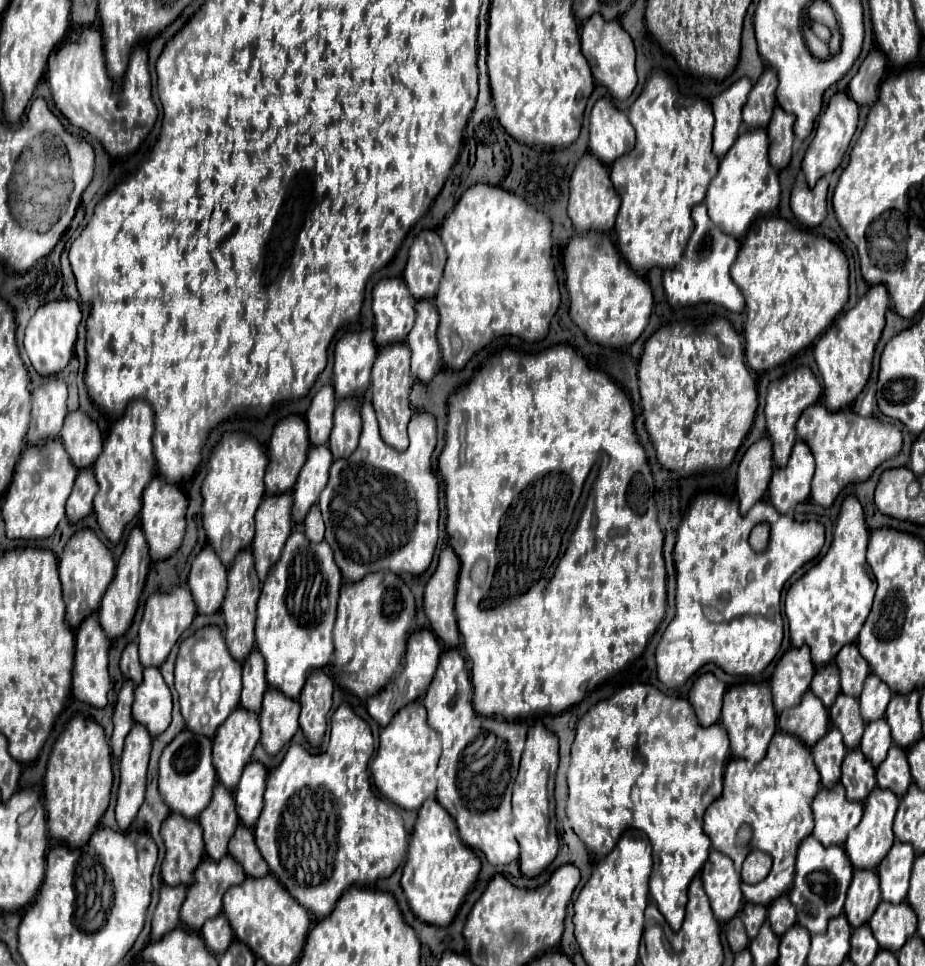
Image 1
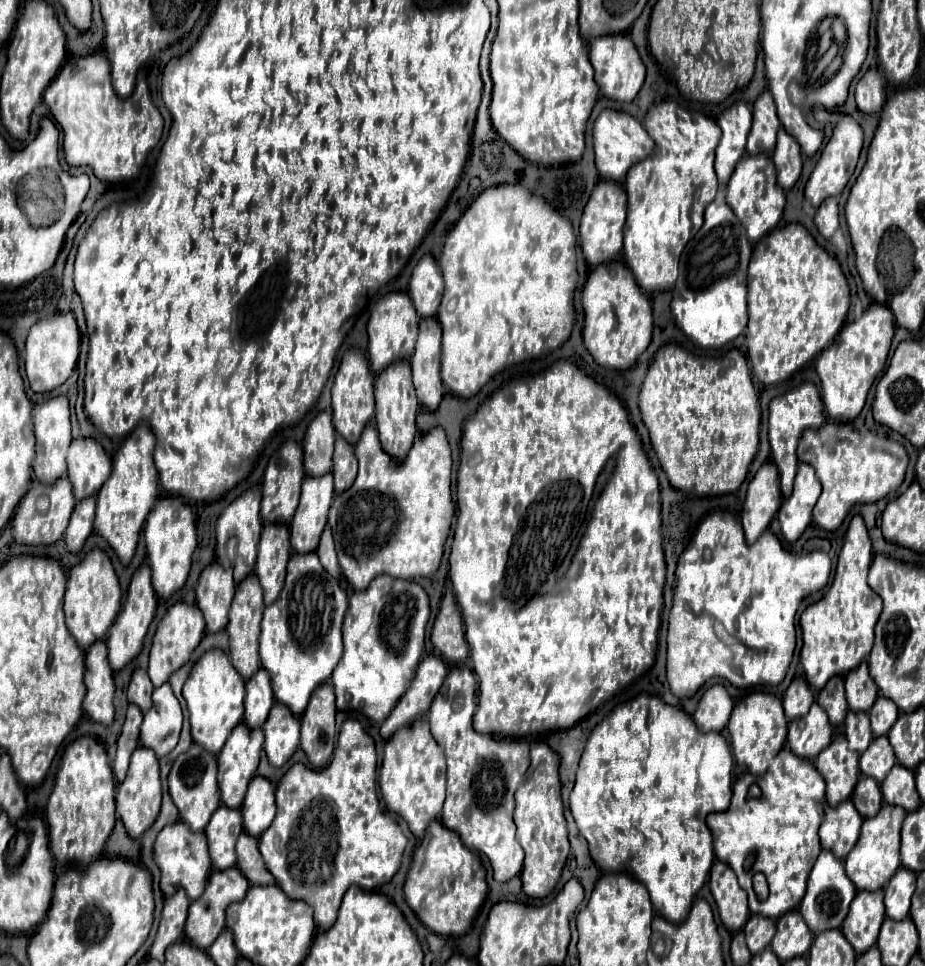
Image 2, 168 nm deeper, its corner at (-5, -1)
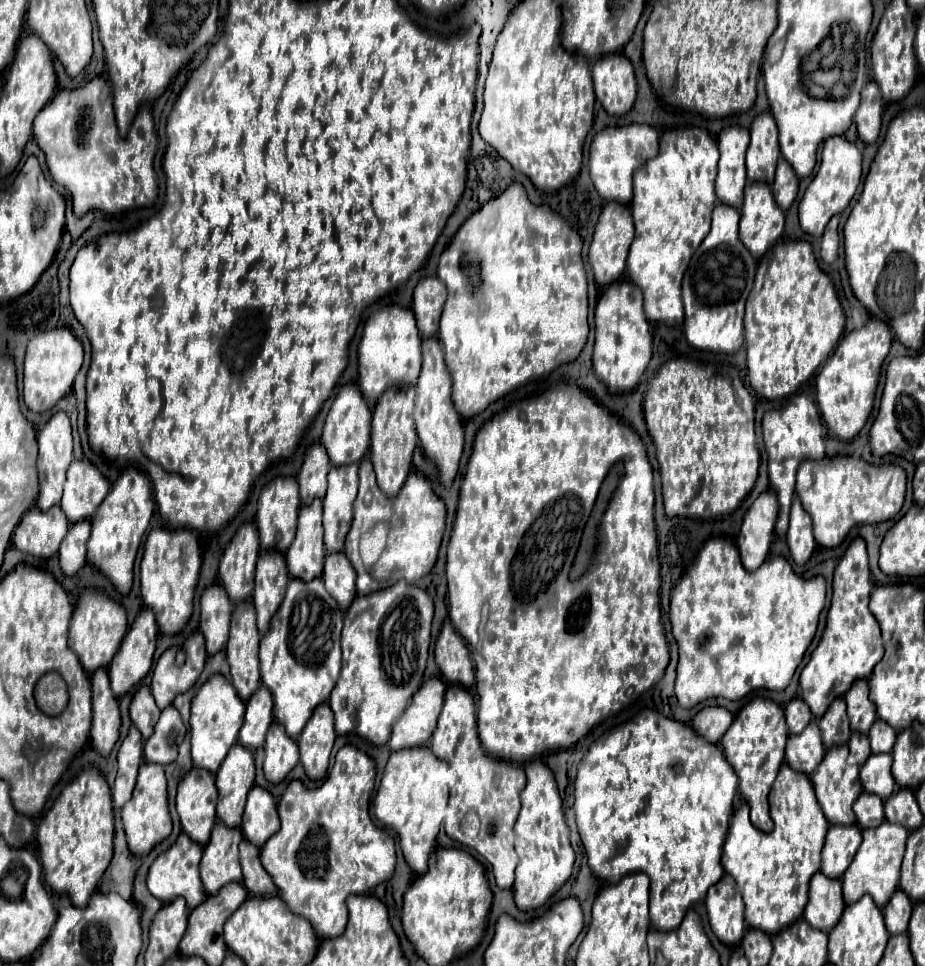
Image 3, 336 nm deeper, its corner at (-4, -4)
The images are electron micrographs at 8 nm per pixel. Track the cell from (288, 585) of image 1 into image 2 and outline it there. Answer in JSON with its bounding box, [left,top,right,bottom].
[259,552,349,716]

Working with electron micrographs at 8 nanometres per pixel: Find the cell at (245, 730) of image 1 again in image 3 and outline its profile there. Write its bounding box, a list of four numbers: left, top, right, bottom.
[216,745,254,827]

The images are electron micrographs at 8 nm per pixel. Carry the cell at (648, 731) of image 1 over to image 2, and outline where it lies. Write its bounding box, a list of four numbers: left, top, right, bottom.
[569,694,733,924]

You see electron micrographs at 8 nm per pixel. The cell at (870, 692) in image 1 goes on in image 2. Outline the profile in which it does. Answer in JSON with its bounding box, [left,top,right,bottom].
[869,696,899,736]

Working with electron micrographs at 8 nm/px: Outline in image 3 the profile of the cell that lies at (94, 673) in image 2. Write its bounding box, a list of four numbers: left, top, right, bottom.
[90,669,122,757]

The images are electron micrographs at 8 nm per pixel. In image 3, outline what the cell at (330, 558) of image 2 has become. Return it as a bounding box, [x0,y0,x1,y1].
[322,553,356,611]

